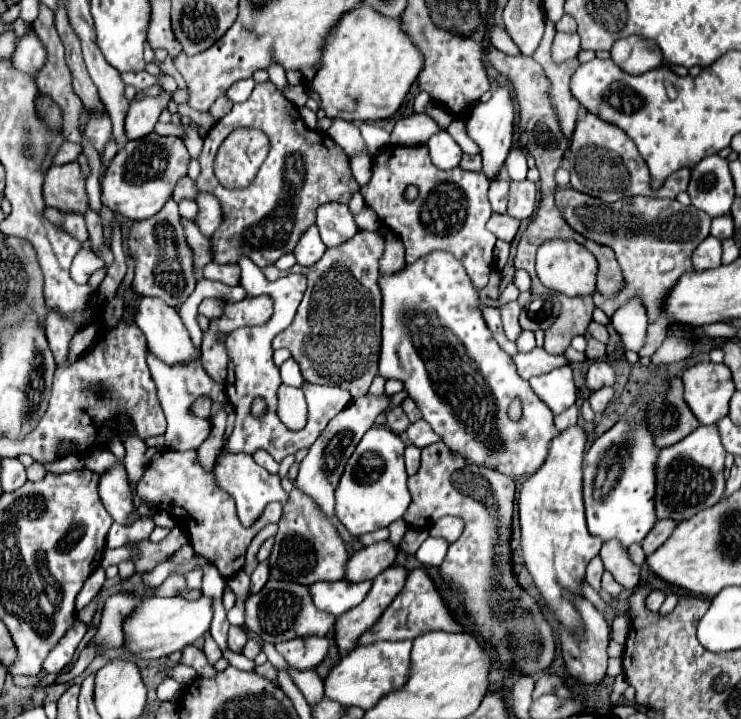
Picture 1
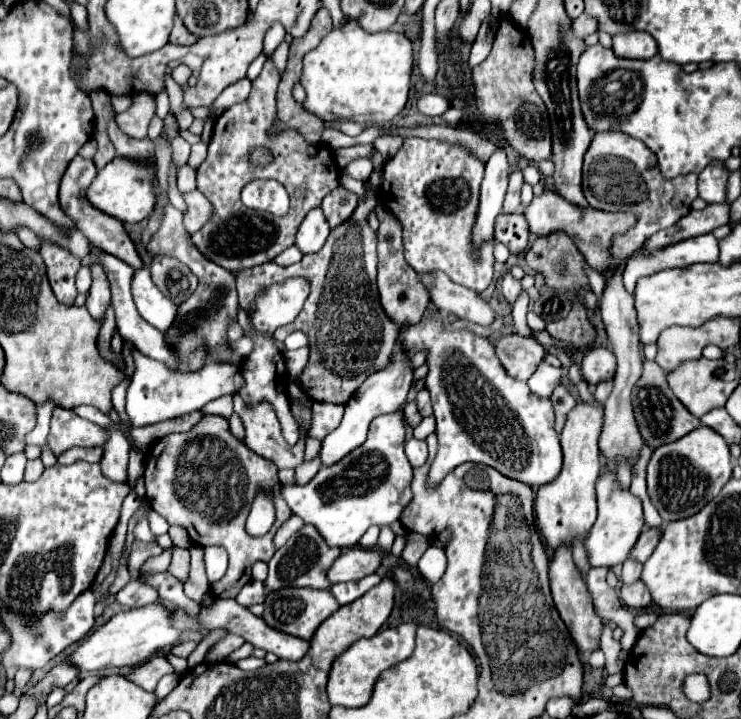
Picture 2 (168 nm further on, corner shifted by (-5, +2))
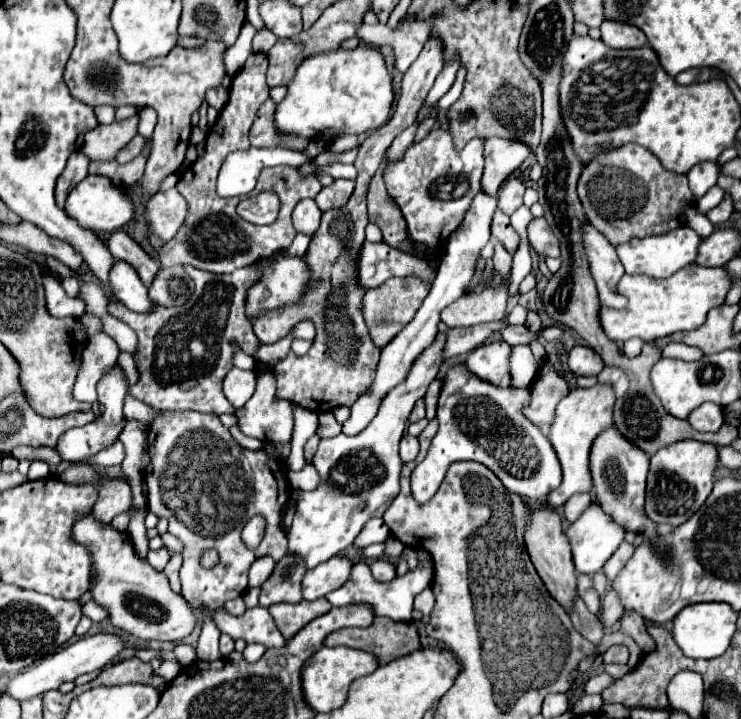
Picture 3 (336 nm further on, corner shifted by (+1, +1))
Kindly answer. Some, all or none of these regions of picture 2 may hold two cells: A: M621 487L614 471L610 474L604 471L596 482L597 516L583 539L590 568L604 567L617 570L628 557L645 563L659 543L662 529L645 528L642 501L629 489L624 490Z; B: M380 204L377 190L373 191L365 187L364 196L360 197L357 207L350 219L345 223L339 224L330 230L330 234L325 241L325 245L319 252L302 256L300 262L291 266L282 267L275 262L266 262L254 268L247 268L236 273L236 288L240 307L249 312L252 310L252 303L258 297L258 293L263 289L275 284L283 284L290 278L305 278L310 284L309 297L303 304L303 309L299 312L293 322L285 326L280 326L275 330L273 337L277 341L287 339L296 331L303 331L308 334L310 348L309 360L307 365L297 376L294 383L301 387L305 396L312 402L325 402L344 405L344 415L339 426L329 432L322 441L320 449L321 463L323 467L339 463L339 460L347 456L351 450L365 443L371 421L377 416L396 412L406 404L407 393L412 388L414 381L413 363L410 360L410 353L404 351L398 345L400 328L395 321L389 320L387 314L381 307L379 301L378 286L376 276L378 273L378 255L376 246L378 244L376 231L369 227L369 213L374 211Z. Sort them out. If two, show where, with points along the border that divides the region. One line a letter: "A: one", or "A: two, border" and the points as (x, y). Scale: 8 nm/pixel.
A: two, border (645, 528), (630, 550), (630, 556)
B: two, border (398, 345), (391, 352), (386, 364), (381, 369), (375, 371), (343, 404)

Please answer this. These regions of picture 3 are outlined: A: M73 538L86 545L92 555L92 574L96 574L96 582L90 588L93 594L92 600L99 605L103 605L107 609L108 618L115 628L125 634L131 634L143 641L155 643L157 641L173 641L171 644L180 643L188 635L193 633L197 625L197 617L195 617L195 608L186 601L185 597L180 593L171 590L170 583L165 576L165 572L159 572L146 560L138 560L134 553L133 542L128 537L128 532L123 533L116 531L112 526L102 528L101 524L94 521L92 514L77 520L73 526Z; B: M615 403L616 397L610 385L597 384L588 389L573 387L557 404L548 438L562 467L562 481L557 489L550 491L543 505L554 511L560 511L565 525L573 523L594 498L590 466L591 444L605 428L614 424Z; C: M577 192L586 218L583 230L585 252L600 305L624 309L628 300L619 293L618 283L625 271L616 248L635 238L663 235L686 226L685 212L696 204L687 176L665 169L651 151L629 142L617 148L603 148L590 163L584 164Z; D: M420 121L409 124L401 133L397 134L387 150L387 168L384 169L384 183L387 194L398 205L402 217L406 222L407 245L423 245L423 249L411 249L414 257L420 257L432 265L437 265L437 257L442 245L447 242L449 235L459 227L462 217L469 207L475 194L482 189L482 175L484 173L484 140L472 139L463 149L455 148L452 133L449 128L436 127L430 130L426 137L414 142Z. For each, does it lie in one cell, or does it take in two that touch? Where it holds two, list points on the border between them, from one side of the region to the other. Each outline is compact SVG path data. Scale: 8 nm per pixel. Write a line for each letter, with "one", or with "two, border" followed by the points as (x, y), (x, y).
A: one
B: two, border (592, 493), (580, 492), (574, 494), (560, 511)
C: two, border (586, 222), (603, 235), (615, 248)
D: two, border (413, 141), (400, 157), (387, 162)

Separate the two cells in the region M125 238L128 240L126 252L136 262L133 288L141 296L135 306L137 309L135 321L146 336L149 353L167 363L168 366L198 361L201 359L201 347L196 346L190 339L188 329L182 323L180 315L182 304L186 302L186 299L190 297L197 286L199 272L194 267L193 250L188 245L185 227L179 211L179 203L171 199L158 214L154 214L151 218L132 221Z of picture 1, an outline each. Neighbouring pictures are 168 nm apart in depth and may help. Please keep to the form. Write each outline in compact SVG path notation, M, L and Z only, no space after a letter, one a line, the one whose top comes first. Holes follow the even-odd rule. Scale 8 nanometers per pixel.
M171 199L151 218L132 221L125 238L128 240L126 252L136 262L133 288L138 295L161 298L164 303L180 310L194 292L199 272L194 267L193 250L188 245L179 203Z
M146 295L139 299L135 308L137 309L136 325L146 336L149 353L167 363L168 366L201 359L201 347L196 346L190 339L188 329L182 323L179 309L164 303L161 298Z

